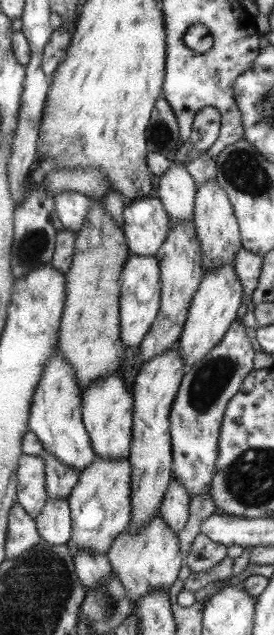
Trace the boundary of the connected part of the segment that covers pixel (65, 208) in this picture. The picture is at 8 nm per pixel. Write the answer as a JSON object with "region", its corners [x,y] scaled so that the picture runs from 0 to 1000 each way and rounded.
{"region":[[[237,301],[193,310],[201,340],[234,361],[285,365],[307,353],[307,345],[328,326],[328,315],[285,302]]]}

